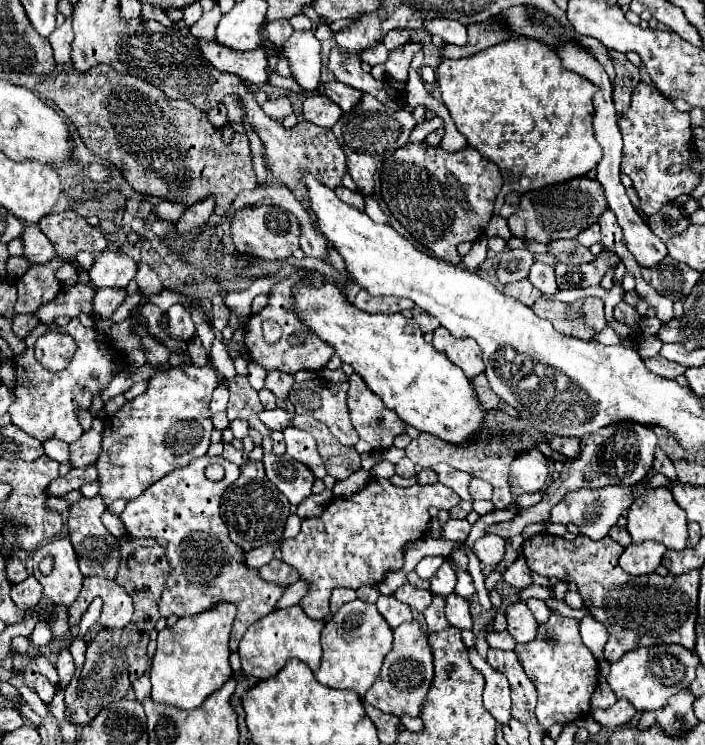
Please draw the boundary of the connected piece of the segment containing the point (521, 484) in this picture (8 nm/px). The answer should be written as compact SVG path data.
M540 450L522 452L510 464L510 488L516 496L534 494L544 490L548 480L548 460Z

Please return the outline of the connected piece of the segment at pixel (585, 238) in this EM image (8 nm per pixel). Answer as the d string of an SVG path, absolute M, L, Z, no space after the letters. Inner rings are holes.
M592 224L592 228L580 232L580 236L576 236L576 240L582 244L582 246L592 246L596 242L600 242L600 226L598 224Z

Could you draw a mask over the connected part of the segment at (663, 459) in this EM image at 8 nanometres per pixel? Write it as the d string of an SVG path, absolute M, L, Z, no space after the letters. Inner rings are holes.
M662 450L656 452L656 458L654 458L654 466L652 466L652 470L654 470L654 472L660 472L660 474L664 474L664 476L668 476L668 478L672 480L672 484L676 482L674 464L672 464L672 460L670 460Z

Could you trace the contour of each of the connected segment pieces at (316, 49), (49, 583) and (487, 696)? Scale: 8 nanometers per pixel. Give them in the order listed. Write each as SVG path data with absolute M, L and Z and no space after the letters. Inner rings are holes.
M312 30L294 32L280 52L290 60L292 78L302 88L314 90L320 84L320 42Z
M58 538L54 542L48 542L40 546L34 556L34 576L44 588L44 596L50 598L54 604L70 606L82 588L82 572L78 570L78 560L74 554L74 548L68 538ZM46 558L54 558L54 568L50 574L42 574L38 570L38 564Z
M474 648L468 650L470 654L470 662L476 670L480 670L486 678L486 686L484 686L484 708L496 718L498 724L506 726L510 722L510 688L508 688L508 680L504 678L504 674L500 674L498 670L494 670L486 660L482 660L478 656L478 652Z

